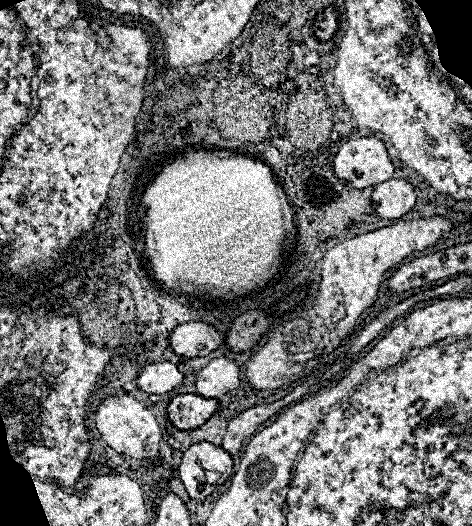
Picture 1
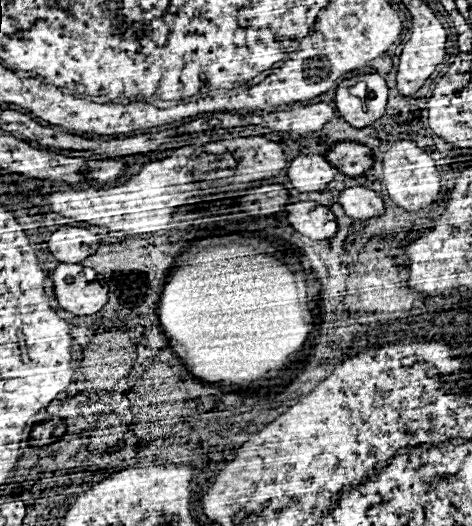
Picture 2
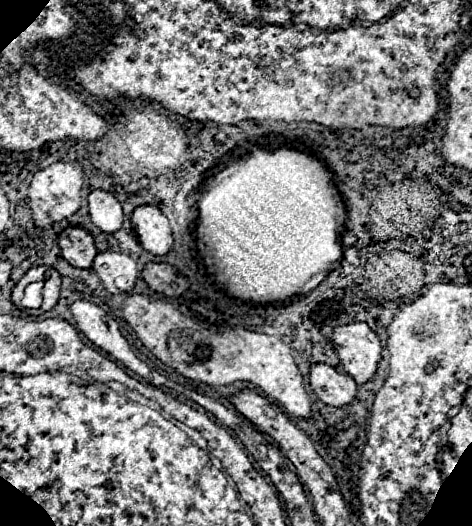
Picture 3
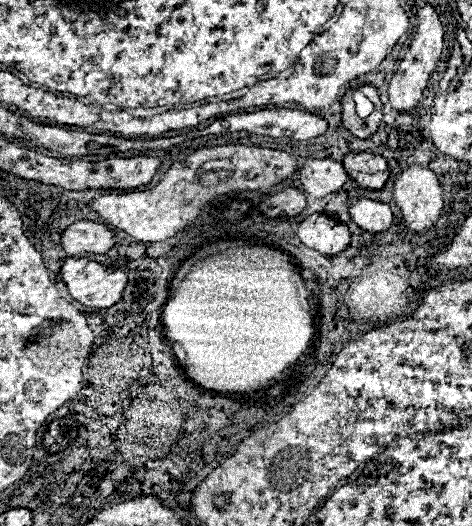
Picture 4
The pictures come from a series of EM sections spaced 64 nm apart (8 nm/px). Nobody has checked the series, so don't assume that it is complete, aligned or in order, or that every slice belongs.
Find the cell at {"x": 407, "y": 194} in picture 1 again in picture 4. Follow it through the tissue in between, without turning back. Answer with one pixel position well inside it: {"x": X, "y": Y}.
{"x": 90, "y": 237}

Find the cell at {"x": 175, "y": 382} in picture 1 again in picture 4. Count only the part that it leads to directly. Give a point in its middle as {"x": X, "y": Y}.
{"x": 370, "y": 216}

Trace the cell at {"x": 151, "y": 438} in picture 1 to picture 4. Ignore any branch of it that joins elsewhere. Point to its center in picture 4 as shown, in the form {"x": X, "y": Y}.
{"x": 418, "y": 194}

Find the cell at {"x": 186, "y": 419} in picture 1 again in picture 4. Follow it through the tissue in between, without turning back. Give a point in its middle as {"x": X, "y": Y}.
{"x": 369, "y": 170}

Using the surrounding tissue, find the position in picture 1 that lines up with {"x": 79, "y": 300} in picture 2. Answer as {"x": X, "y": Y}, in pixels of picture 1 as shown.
{"x": 356, "y": 156}

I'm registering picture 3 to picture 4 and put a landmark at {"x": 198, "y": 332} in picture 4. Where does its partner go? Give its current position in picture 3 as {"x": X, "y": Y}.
{"x": 311, "y": 239}

